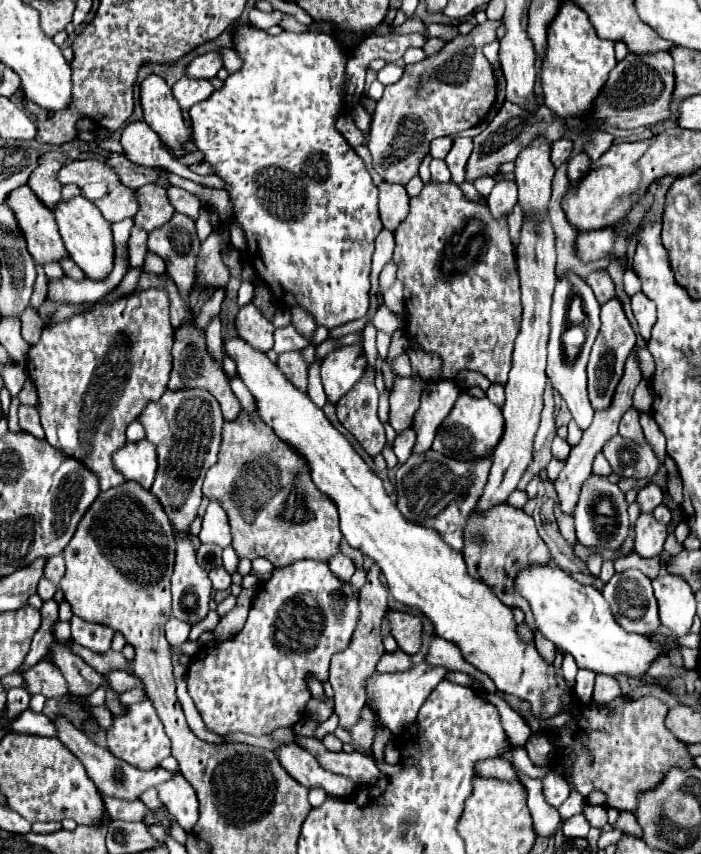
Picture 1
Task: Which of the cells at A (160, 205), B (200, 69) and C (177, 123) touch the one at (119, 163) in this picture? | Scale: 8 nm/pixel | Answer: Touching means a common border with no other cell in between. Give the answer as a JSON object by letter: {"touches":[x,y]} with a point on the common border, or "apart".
{"A":{"touches":[145,185]},"B":"apart","C":"apart"}

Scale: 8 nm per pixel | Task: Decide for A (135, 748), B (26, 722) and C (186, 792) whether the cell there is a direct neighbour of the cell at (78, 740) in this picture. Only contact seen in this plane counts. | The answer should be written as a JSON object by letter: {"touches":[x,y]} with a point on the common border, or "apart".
{"A":{"touches":[128,762]},"B":{"touches":[56,728]},"C":{"touches":[167,779]}}

